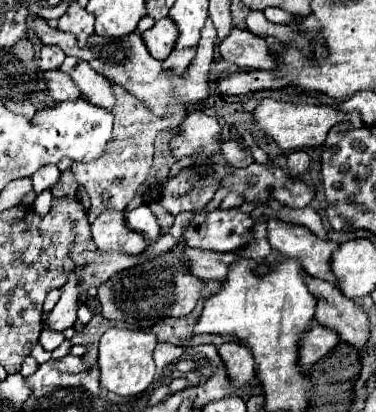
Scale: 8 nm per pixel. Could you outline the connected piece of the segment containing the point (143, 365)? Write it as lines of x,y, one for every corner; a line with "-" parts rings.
111,328
99,340
99,384
103,390
119,396
135,396
143,392
155,376
153,348
157,344
155,334
129,328

